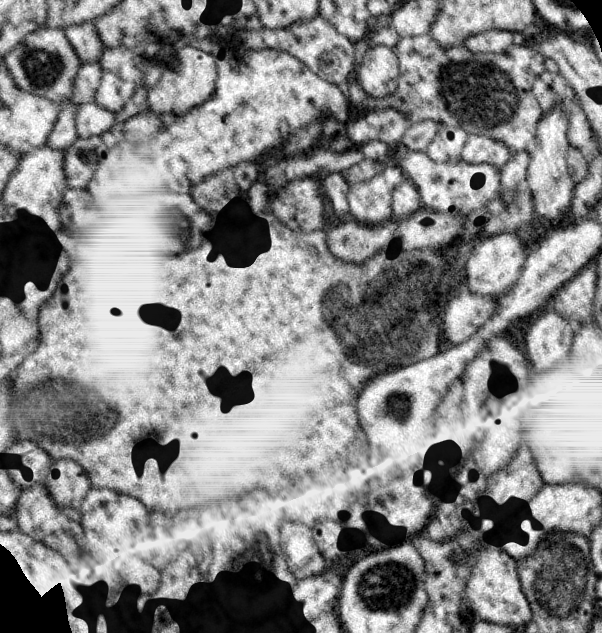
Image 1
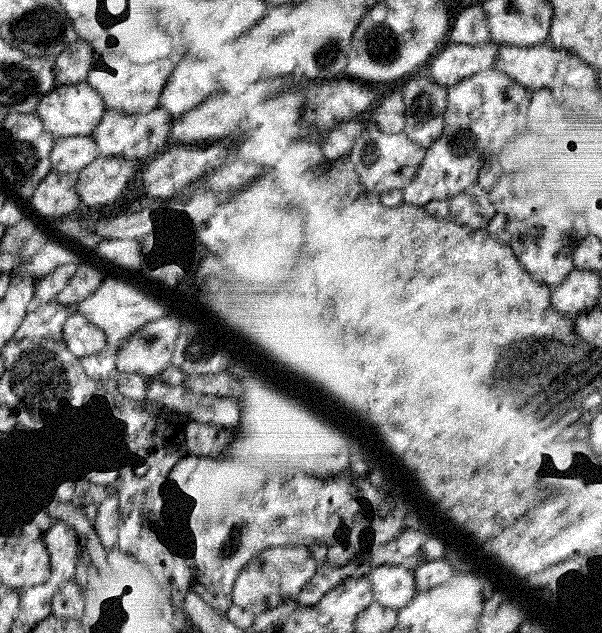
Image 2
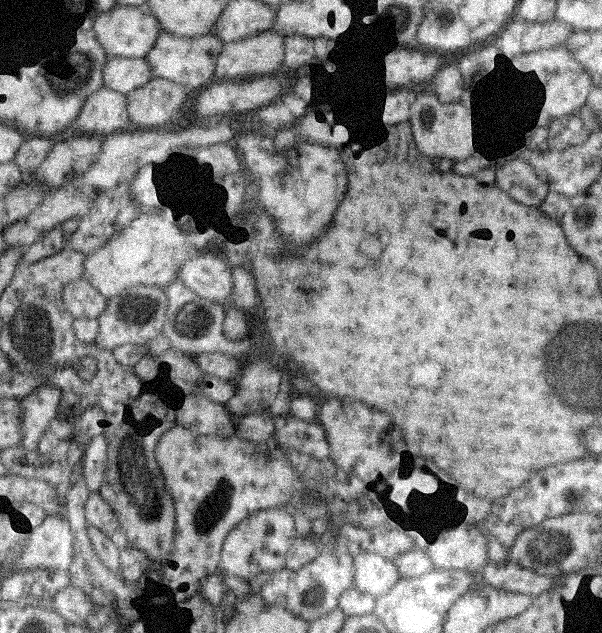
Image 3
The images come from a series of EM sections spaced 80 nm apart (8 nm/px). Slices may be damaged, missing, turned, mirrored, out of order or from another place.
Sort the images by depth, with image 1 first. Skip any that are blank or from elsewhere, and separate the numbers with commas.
1, 2, 3

